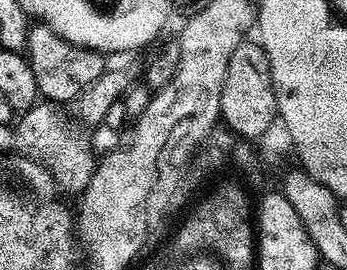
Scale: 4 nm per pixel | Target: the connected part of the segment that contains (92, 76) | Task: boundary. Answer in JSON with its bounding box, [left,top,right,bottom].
[26,22,106,102]

